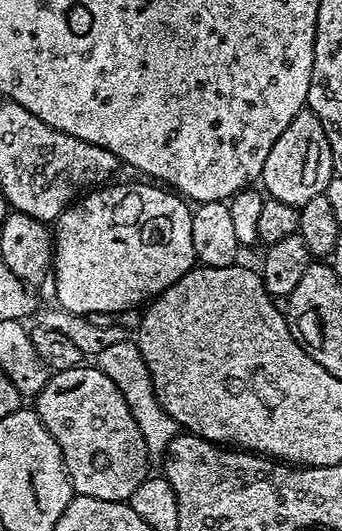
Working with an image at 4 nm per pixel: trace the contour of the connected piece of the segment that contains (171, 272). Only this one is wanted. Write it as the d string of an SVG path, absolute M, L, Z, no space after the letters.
M153 182L117 183L82 195L55 221L55 255L51 276L57 279L58 302L79 318L99 311L116 314L125 308L144 305L150 298L170 288L176 280L186 276L195 264L191 246L193 214L190 205L176 191L166 190Z

